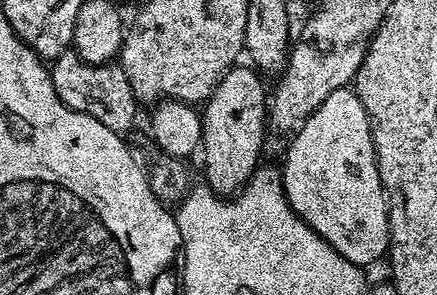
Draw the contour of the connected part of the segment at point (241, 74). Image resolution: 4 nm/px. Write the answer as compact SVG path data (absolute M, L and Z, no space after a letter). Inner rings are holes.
M243 65L232 66L223 75L201 110L201 155L203 154L203 174L207 177L204 179L211 191L220 196L234 196L246 186L260 165L263 132L267 130L268 87L263 87L264 79L250 65Z

